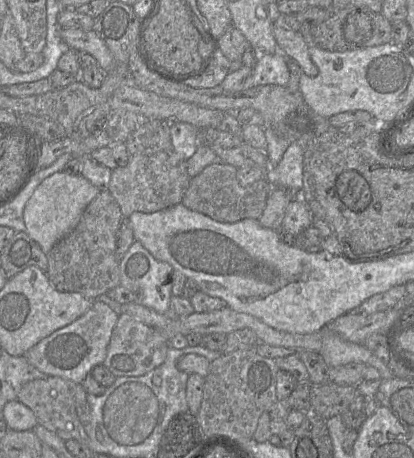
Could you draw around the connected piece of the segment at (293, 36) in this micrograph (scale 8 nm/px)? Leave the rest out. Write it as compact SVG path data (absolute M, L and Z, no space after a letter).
M276 18L274 22L274 36L279 47L279 52L286 57L294 59L301 67L303 73L310 77L315 77L318 74L318 68L313 63L309 54L309 46L300 32L285 29L277 24Z

